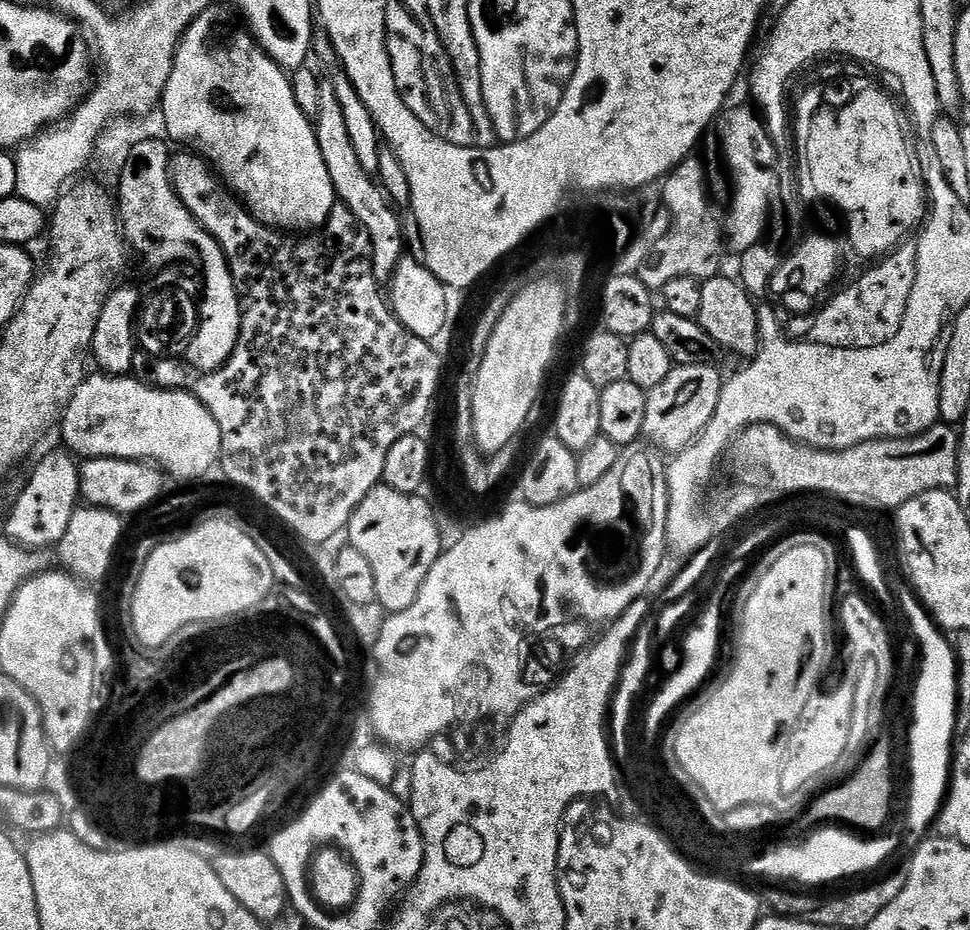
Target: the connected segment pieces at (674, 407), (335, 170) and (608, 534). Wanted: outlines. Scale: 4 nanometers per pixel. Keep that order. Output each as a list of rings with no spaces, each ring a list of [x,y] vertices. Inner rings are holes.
[[[711,364],[676,366],[659,386],[648,392],[646,402],[646,426],[644,436],[647,443],[661,453],[675,454],[689,448],[696,441],[696,435],[714,418],[722,387],[719,367]]]
[[[321,83],[318,110],[320,115],[314,120],[318,146],[322,150],[326,170],[330,170],[330,178],[336,187],[339,203],[347,206],[356,215],[360,227],[367,230],[371,236],[372,269],[377,280],[387,281],[406,252],[403,242],[400,241],[400,220],[396,217],[397,209],[390,203],[381,185],[366,170],[362,170],[362,162],[358,159],[358,153],[354,151],[354,146],[350,146],[350,134],[342,115],[342,105],[338,103],[334,86],[330,83]]]
[[[622,510],[620,516],[616,516],[616,520],[581,522],[576,532],[572,532],[570,551],[580,555],[584,572],[588,572],[588,580],[592,580],[592,584],[604,588],[620,588],[623,584],[628,584],[628,580],[640,576],[641,570],[644,569],[642,533],[644,527],[638,514],[630,510]]]

